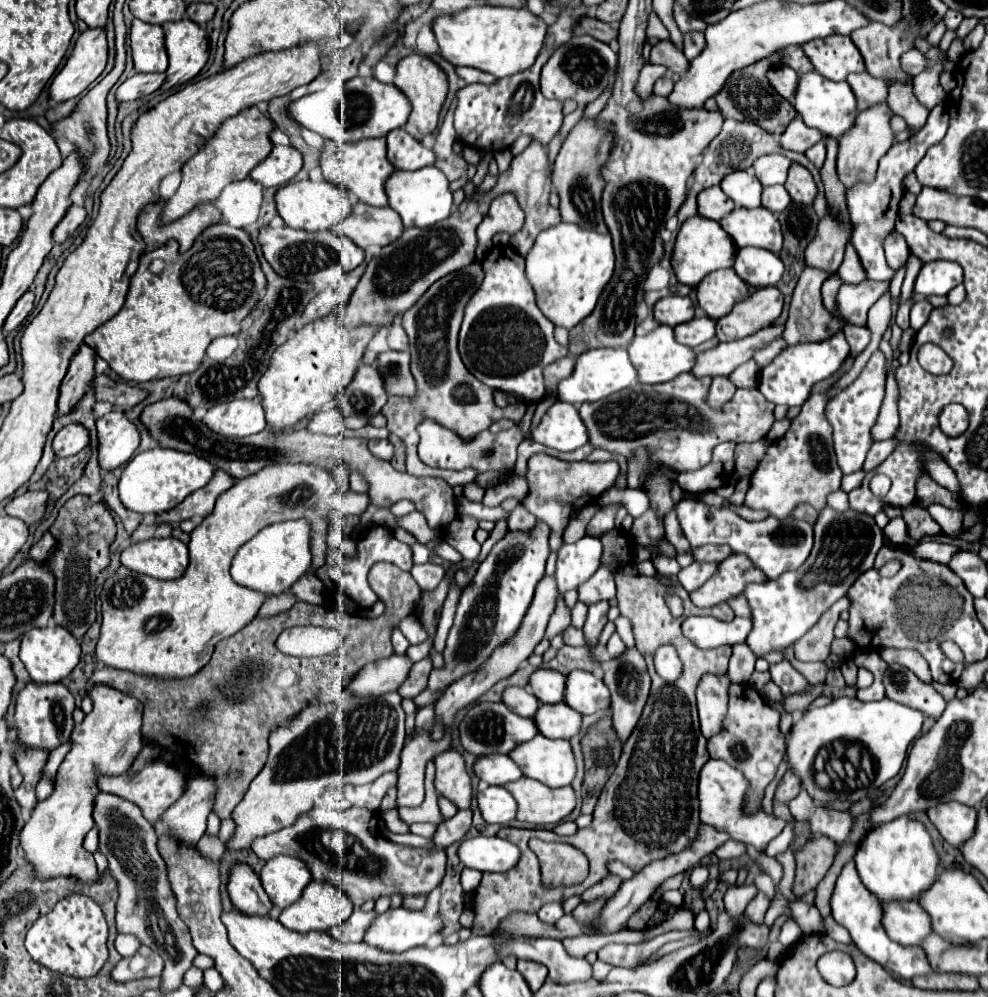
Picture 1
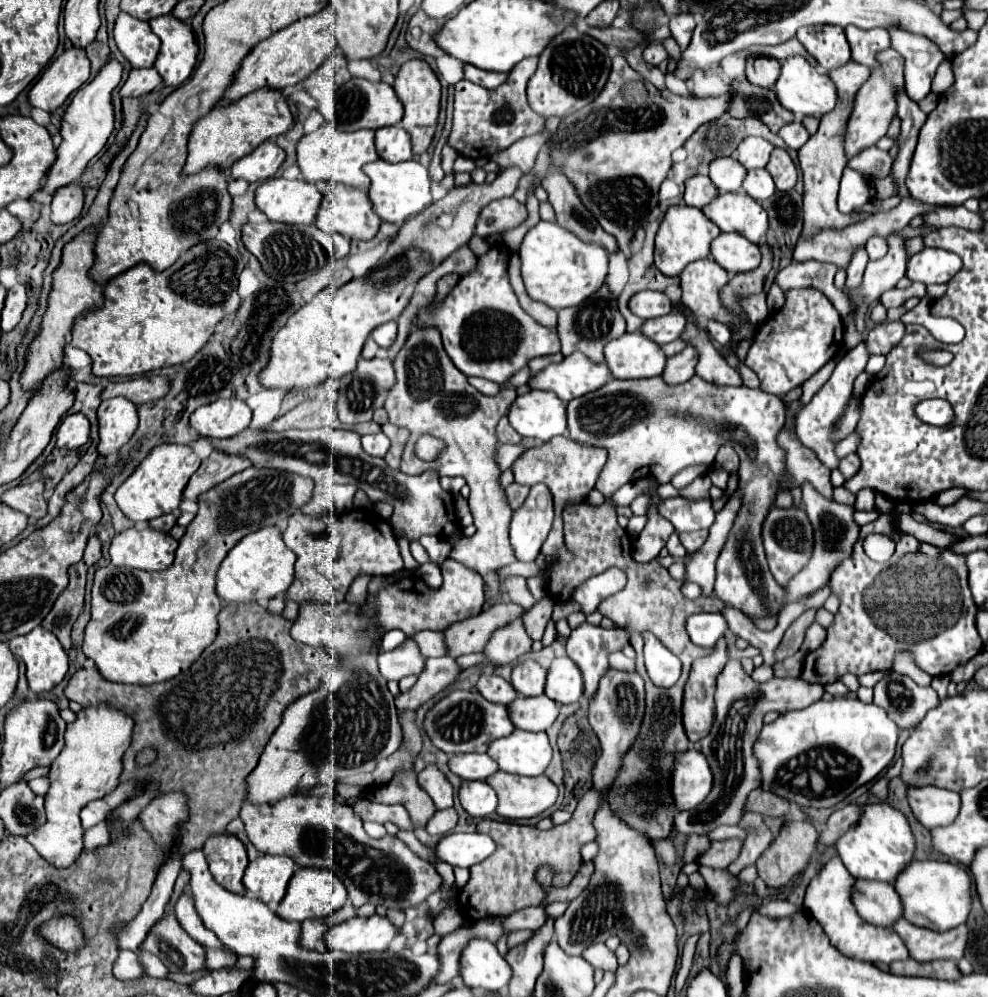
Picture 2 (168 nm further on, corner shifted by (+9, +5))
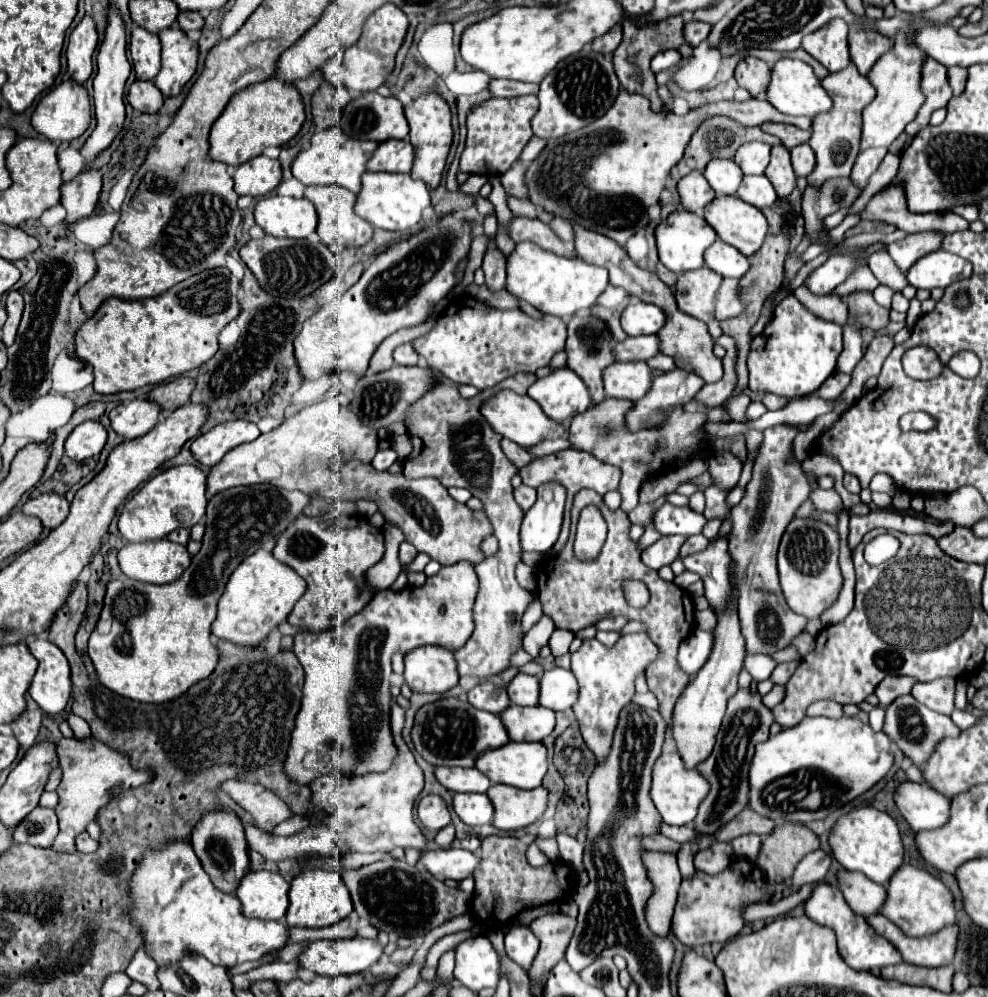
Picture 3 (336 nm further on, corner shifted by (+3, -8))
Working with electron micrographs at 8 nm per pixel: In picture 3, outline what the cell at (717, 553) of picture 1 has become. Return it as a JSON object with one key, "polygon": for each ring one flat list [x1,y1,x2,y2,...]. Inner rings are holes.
{"polygon":[[697,534,697,536,689,536,689,538,685,540,685,544,681,546,679,556,681,556,681,558,685,558,685,556,689,556,689,554,701,552,701,550,705,550,705,548,707,548,707,544,709,544,709,540,707,540,705,536,701,536,701,534]]}

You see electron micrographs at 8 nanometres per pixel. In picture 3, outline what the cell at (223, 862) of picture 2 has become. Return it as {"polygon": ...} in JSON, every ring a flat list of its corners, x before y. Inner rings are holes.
{"polygon":[[217,808,213,812,207,812,193,828,191,846,197,858,201,860,203,870,209,874,211,882,221,892,233,894,237,890,237,884,241,882,241,876,249,872,249,846,245,840,241,818,235,812,227,812,227,808]]}

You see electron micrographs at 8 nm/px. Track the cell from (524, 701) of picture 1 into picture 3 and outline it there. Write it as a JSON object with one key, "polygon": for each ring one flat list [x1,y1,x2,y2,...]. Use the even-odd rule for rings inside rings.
{"polygon":[[489,680,477,684,473,690,469,690,467,692,467,700,475,708,491,712,491,714,499,714,509,706,507,692,503,688,495,688]]}

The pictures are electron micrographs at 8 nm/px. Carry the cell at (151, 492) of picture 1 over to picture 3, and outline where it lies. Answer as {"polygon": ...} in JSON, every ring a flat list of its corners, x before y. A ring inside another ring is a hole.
{"polygon":[[173,466,149,478,133,496,123,504,119,514,119,532,127,542,165,538,177,528,191,528,205,514,205,474,193,466]]}

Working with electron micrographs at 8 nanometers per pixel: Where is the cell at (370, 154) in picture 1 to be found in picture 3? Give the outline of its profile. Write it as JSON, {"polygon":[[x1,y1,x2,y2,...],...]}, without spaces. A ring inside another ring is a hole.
{"polygon":[[333,126,323,132,315,132,311,138,311,146,307,152,301,152,293,166,291,172,293,176,303,182,305,186,315,186,315,184,339,184,351,192,361,190,361,176,365,172,365,162,369,156,375,152,377,142,367,142,367,140,355,140,347,134,343,134,341,128]]}

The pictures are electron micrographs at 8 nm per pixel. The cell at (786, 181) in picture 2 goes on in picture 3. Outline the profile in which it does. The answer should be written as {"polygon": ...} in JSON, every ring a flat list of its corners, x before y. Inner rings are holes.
{"polygon":[[777,144,771,148,771,162,765,170,765,176,771,180,779,198,785,198,791,194,797,178,795,178,795,172,791,168,789,148,785,148,783,144]]}

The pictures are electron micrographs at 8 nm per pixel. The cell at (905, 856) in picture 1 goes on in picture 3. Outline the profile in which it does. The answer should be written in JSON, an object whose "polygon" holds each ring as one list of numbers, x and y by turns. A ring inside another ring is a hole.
{"polygon":[[871,806,843,814,829,832,833,858,847,870,859,870,877,884,887,884,895,870,903,864,903,844,895,820]]}

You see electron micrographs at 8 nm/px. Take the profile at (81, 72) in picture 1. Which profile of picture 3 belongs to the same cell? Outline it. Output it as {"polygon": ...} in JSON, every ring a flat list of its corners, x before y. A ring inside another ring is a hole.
{"polygon":[[73,80,61,82,57,88,53,88,49,94,45,94,39,100,39,104,31,116,31,126,41,136,51,140,53,144,71,142,75,138,79,138,89,128,89,122,91,122,91,108,89,106,91,106,89,96,87,96,87,90,83,86,73,84]]}

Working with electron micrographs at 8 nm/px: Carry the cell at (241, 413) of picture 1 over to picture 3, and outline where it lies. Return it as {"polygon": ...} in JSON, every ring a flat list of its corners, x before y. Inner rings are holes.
{"polygon":[[231,420,225,424,217,424,209,432,193,440,191,454,199,464,213,468,229,450,239,444,253,442,255,438,259,438,259,434,259,428,247,420]]}

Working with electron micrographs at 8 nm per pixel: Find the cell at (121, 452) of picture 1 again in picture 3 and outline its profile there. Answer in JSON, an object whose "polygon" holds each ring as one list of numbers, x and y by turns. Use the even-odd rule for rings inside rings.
{"polygon":[[135,398,131,402,119,404,111,412,111,426,125,440,139,438,147,434,159,420,161,406,149,398]]}

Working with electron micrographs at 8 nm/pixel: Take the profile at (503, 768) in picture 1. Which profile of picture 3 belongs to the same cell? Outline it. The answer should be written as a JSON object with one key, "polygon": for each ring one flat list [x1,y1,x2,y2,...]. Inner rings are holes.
{"polygon":[[435,766,435,778,441,786,445,786,449,792,487,792,491,786,489,778,477,768,445,768]]}

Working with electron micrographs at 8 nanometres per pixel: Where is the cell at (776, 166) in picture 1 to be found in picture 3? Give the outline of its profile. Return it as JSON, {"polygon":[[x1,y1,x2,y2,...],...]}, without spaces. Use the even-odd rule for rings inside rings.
{"polygon":[[747,142,735,152,735,162,743,174,763,174,769,164,771,146,765,142]]}

